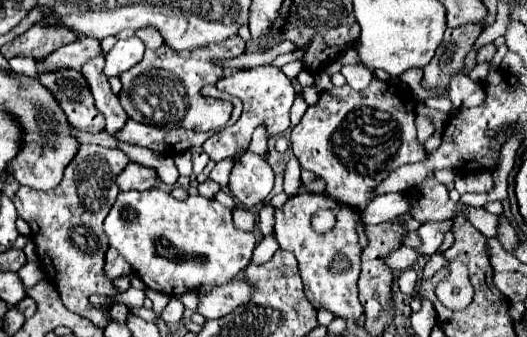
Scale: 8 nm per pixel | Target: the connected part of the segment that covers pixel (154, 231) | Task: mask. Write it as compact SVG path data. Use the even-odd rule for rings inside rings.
M160 187L120 193L104 221L104 229L110 247L120 251L144 285L170 297L204 285L216 289L234 281L250 263L256 247L254 233L236 229L232 209L216 199L190 195L186 201L176 201Z

